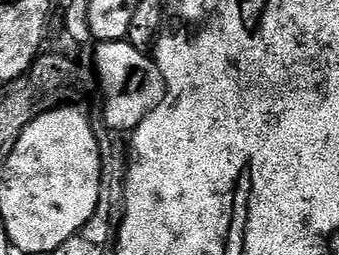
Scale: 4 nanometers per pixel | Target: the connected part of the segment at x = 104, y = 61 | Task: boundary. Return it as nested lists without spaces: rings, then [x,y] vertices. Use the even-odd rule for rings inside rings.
[[[99,41],[94,49],[94,69],[102,88],[102,117],[110,129],[133,131],[154,110],[164,92],[158,64],[149,52],[141,53],[125,41]]]

